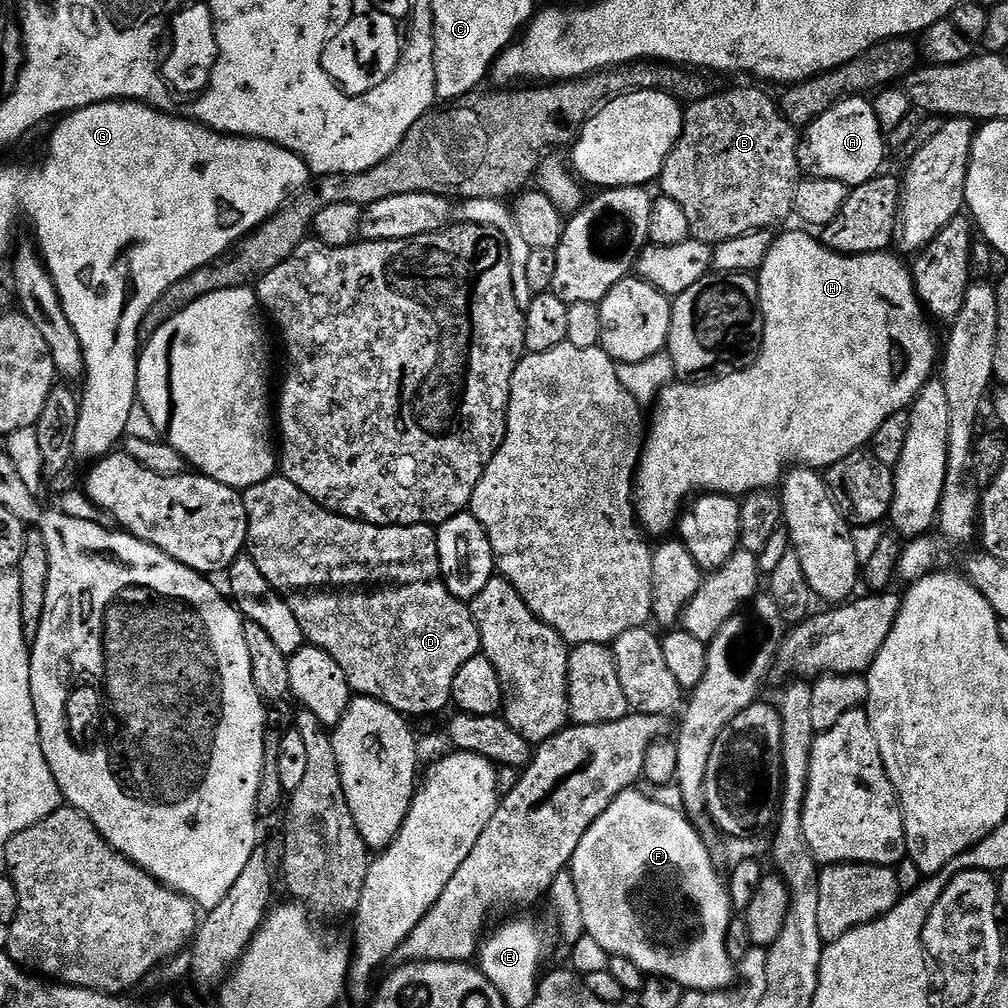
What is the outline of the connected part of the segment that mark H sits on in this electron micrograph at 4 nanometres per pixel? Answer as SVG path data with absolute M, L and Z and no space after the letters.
M811 231L784 232L772 241L772 248L766 256L766 262L758 273L760 286L760 309L764 315L764 343L755 362L746 370L731 372L720 380L710 380L707 384L685 384L673 382L661 389L654 407L650 412L650 427L646 432L644 453L636 468L636 510L640 526L649 537L664 538L668 532L677 527L678 521L686 507L686 501L697 494L719 494L743 498L749 492L772 490L781 483L782 477L790 466L807 466L817 470L827 470L832 465L842 462L850 454L861 451L871 445L874 430L890 418L890 414L905 411L922 390L922 386L933 379L938 368L938 344L936 332L931 328L924 305L916 296L916 283L912 280L911 267L903 264L891 251L862 254L861 256L844 256L841 252L830 250Z

